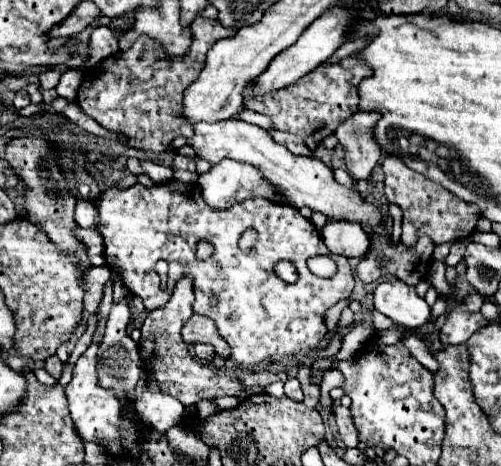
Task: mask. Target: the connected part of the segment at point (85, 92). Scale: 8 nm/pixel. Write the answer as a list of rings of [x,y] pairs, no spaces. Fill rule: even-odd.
[[[196,18],[190,28],[192,48],[184,58],[170,60],[162,54],[158,44],[140,36],[130,50],[112,54],[94,64],[82,76],[76,96],[78,106],[106,130],[126,134],[128,144],[138,150],[164,152],[174,138],[192,138],[194,126],[184,122],[182,116],[184,90],[200,76],[206,62],[206,52],[212,44],[222,38],[232,38],[236,30],[228,30],[220,26],[220,22],[208,18]]]

